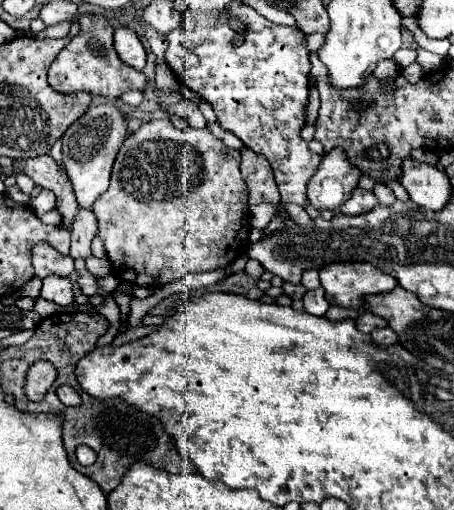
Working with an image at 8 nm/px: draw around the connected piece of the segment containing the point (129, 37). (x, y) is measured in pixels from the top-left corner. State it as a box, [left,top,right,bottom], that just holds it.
[115,28,145,70]

